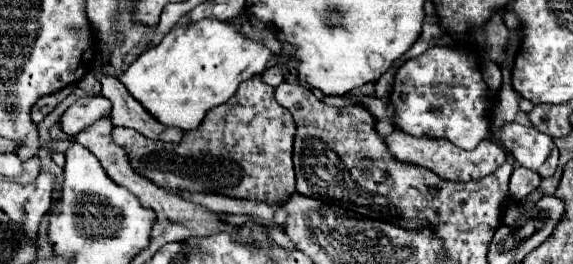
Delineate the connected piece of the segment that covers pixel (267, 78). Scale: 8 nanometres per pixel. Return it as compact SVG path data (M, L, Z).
M278 64L274 66L274 68L268 68L268 70L264 70L262 74L260 74L260 78L268 84L268 86L272 86L272 88L276 88L282 80L284 80L284 68L280 68Z

